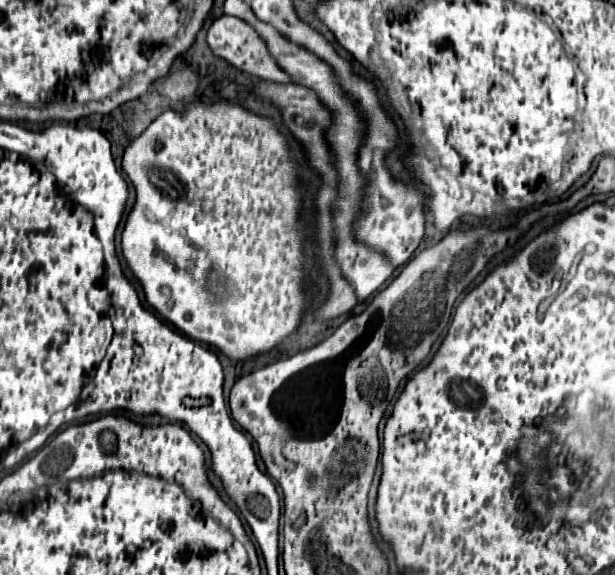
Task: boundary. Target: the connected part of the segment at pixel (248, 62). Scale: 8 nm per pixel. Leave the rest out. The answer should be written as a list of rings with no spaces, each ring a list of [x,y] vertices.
[[[221,16],[217,18],[207,34],[207,42],[213,50],[215,56],[231,62],[235,68],[245,70],[253,76],[259,76],[263,80],[273,80],[273,82],[283,82],[283,84],[291,84],[291,76],[279,68],[279,64],[275,62],[275,58],[271,58],[267,44],[263,42],[263,38],[253,30],[253,26],[249,26],[247,22],[243,22],[241,18],[235,16]]]

